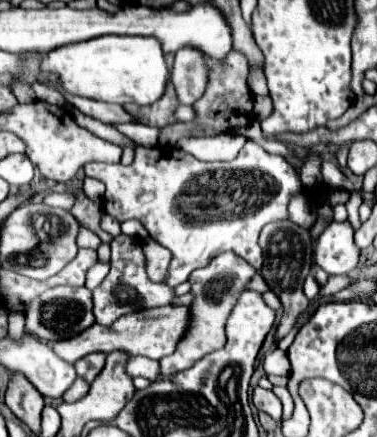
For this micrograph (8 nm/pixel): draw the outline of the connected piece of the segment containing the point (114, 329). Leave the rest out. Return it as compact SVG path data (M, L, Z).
M159 306L153 310L135 310L133 314L125 314L113 322L113 326L89 326L89 330L83 330L81 334L61 340L61 342L49 342L53 352L73 364L79 358L91 354L91 352L103 352L109 354L113 350L123 350L133 356L147 356L153 360L159 360L167 354L171 354L177 346L177 342L183 338L185 330L189 326L189 308L187 306Z

